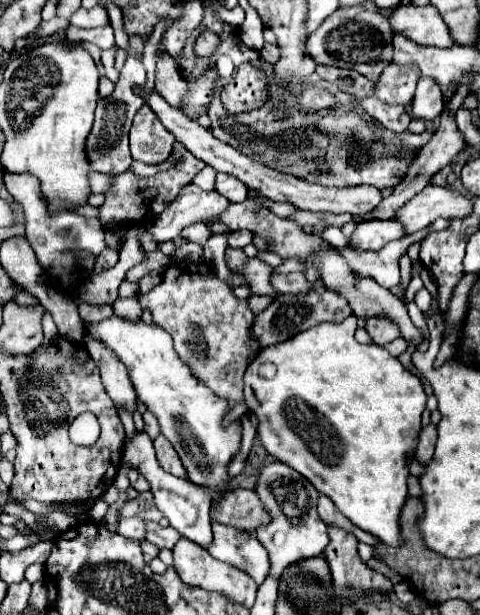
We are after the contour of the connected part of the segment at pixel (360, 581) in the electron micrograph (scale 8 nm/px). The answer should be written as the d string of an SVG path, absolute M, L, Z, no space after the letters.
M329 529L329 545L325 549L325 559L329 563L333 575L333 589L337 597L345 597L345 589L361 589L361 591L389 591L393 583L369 569L359 553L357 553L357 539L355 535L343 529Z

